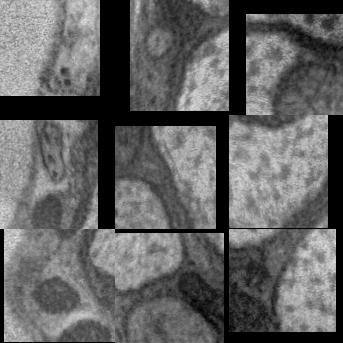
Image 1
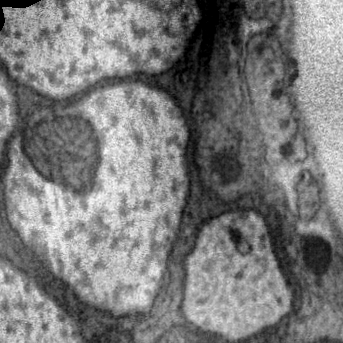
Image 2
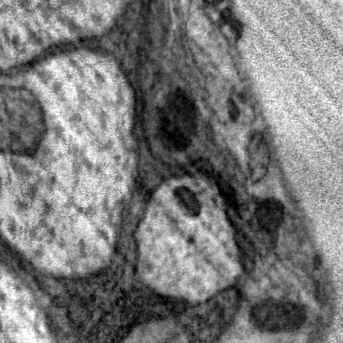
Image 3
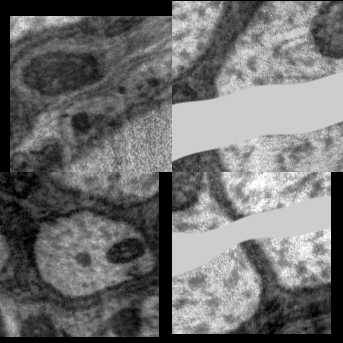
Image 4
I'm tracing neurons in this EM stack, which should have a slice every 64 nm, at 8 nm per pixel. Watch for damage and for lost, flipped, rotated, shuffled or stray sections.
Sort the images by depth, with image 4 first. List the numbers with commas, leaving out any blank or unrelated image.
4, 3, 2, 1

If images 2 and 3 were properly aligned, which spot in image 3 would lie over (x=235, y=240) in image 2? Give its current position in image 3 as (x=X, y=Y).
(x=190, y=206)

